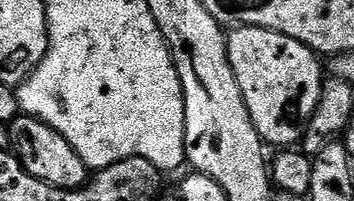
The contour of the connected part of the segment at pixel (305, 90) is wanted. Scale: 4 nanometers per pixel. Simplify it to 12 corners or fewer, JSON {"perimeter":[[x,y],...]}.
{"perimeter":[[233,28],[230,66],[261,140],[299,145],[326,72],[302,42]]}

